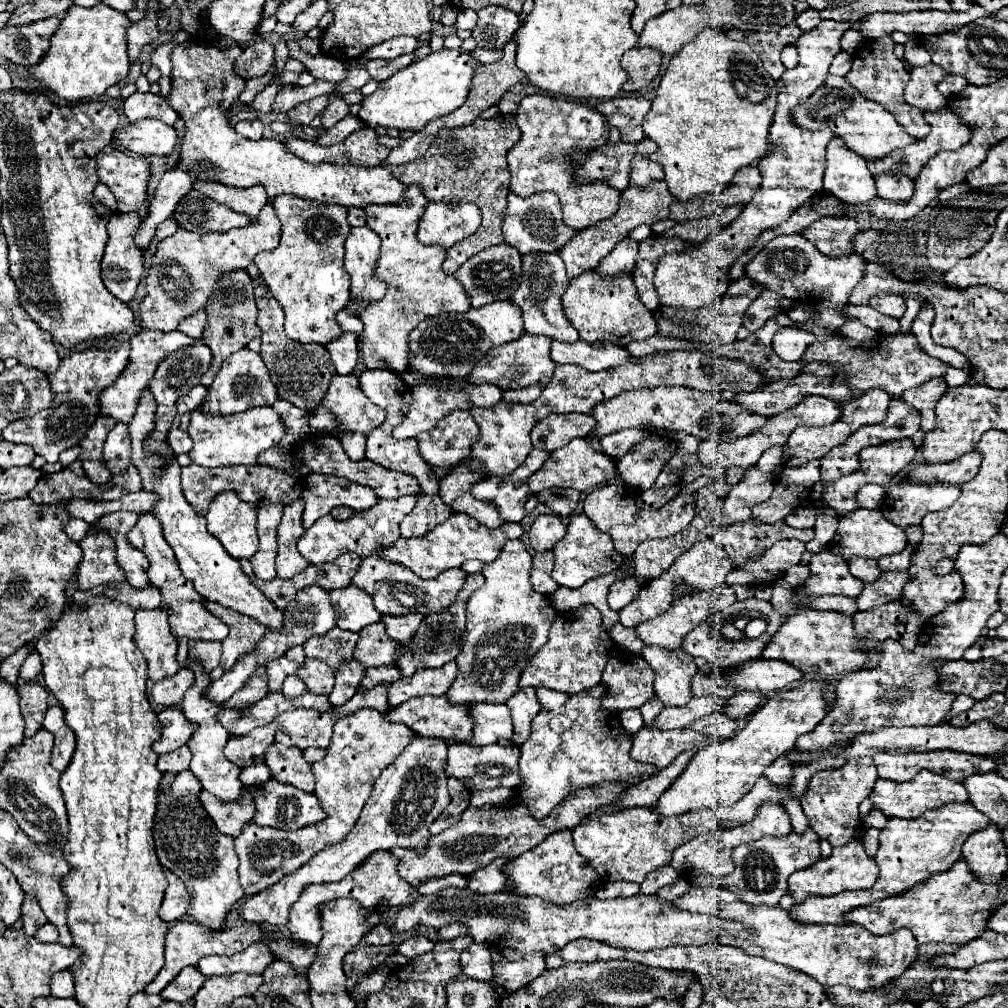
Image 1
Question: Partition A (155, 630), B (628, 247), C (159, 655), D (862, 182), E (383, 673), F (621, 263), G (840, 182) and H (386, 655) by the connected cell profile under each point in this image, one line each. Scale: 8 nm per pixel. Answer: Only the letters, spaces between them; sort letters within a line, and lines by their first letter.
A C
B F
D G
E
H

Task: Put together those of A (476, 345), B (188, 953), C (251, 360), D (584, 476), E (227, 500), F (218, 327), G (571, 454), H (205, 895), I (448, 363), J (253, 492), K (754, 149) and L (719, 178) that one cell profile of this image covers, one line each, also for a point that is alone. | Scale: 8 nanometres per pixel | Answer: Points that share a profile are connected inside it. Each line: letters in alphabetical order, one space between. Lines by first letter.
A I
B
C
D G
E
F
H
J
K L

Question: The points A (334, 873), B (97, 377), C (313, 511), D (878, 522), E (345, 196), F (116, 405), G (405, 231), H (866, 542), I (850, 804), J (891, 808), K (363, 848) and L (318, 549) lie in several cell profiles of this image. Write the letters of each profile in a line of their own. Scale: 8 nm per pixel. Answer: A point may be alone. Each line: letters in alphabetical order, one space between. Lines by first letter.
A K
B
C
D H
E
F
G
I
J
L

